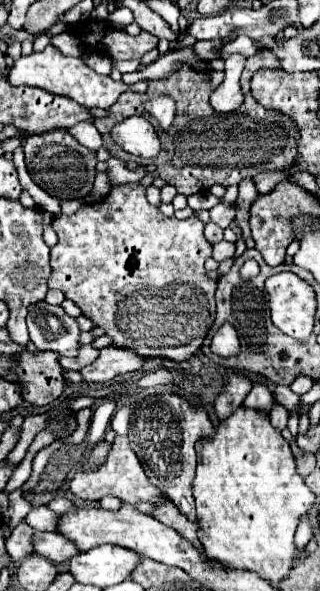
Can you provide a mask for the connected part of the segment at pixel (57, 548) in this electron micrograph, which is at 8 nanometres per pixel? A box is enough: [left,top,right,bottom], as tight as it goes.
[33,533,81,563]

